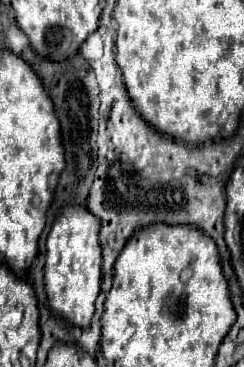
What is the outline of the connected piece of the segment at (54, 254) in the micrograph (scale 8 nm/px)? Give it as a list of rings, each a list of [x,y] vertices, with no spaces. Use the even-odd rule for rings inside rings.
[[[84,206],[62,208],[60,218],[54,222],[46,240],[46,264],[44,264],[44,288],[50,308],[78,328],[88,328],[94,302],[100,294],[102,280],[102,256],[98,242],[98,218],[90,216]]]

